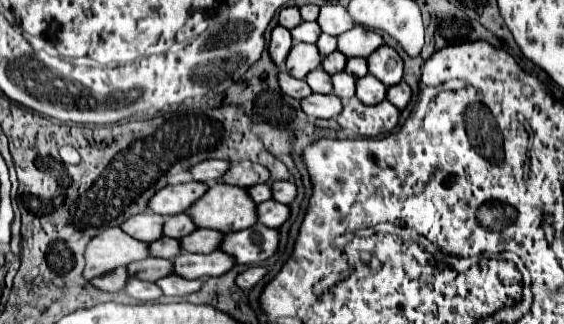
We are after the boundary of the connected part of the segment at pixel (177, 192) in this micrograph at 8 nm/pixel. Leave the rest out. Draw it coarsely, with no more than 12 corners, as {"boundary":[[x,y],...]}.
{"boundary":[[190,181],[168,185],[152,195],[148,209],[178,215],[206,193]]}

